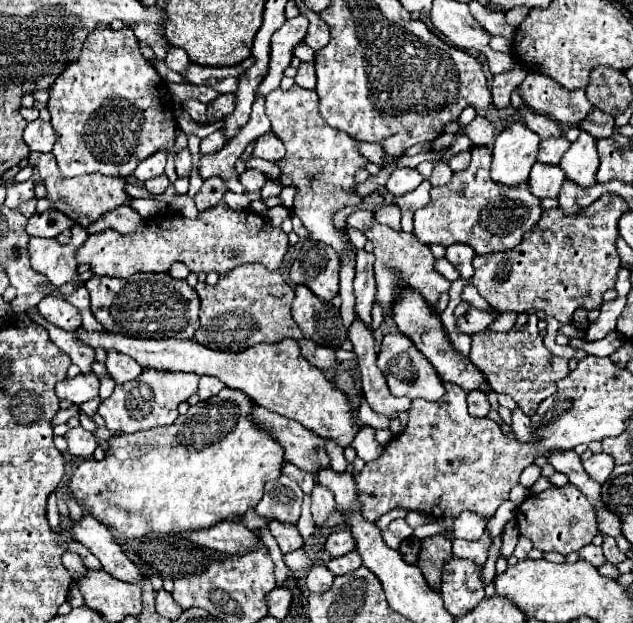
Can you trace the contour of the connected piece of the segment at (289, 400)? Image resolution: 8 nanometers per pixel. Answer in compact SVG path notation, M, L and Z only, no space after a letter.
M82 327L74 333L84 345L92 349L102 347L104 351L122 351L136 359L142 367L150 367L162 373L196 373L220 377L226 387L246 393L256 405L294 419L324 439L336 439L336 443L342 447L348 447L358 433L356 417L352 415L344 393L332 387L320 369L302 357L294 339L282 339L280 343L258 343L256 347L248 347L248 351L226 353L202 347L202 343L196 343L194 339L136 339L110 331L90 333Z

